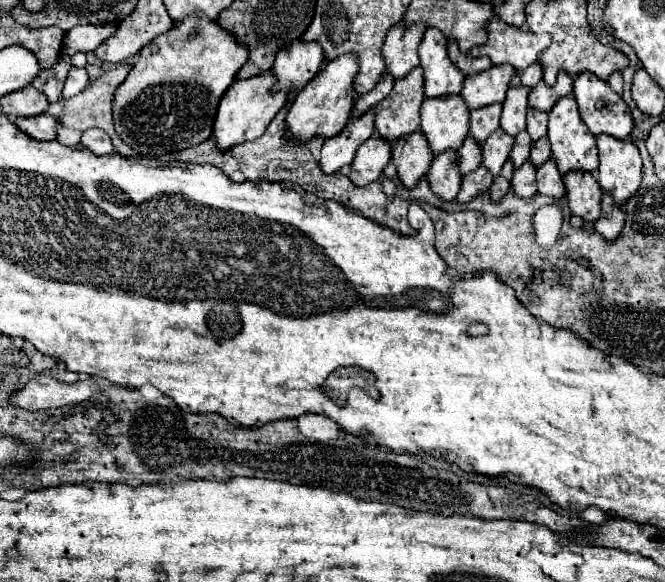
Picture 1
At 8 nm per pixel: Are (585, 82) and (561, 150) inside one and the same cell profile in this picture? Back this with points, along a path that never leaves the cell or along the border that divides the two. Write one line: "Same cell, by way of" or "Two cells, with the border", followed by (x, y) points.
Two cells, with the border (573, 94), (573, 96), (576, 98), (578, 109), (580, 115), (582, 116), (582, 121), (584, 121), (584, 123), (588, 126), (588, 129), (596, 136)

